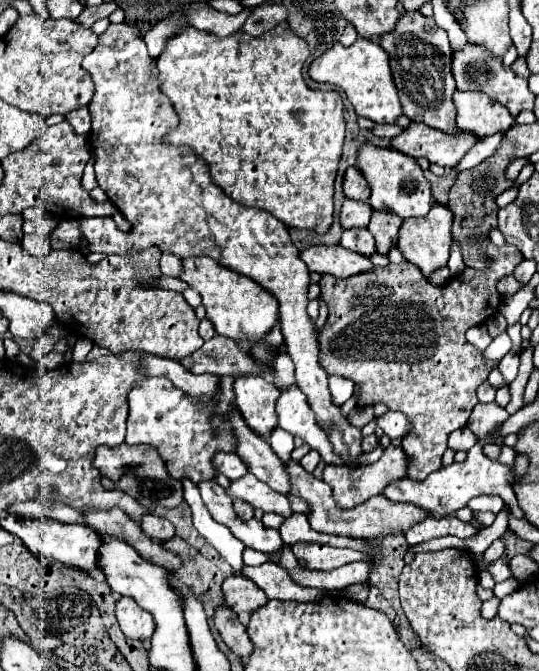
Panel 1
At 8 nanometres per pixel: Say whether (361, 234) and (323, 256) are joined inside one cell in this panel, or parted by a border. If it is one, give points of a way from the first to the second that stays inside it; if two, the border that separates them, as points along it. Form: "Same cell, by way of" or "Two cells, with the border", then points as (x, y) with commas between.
Two cells, with the border (340, 244), (341, 247), (349, 249), (349, 251), (359, 253), (360, 256), (370, 258)

